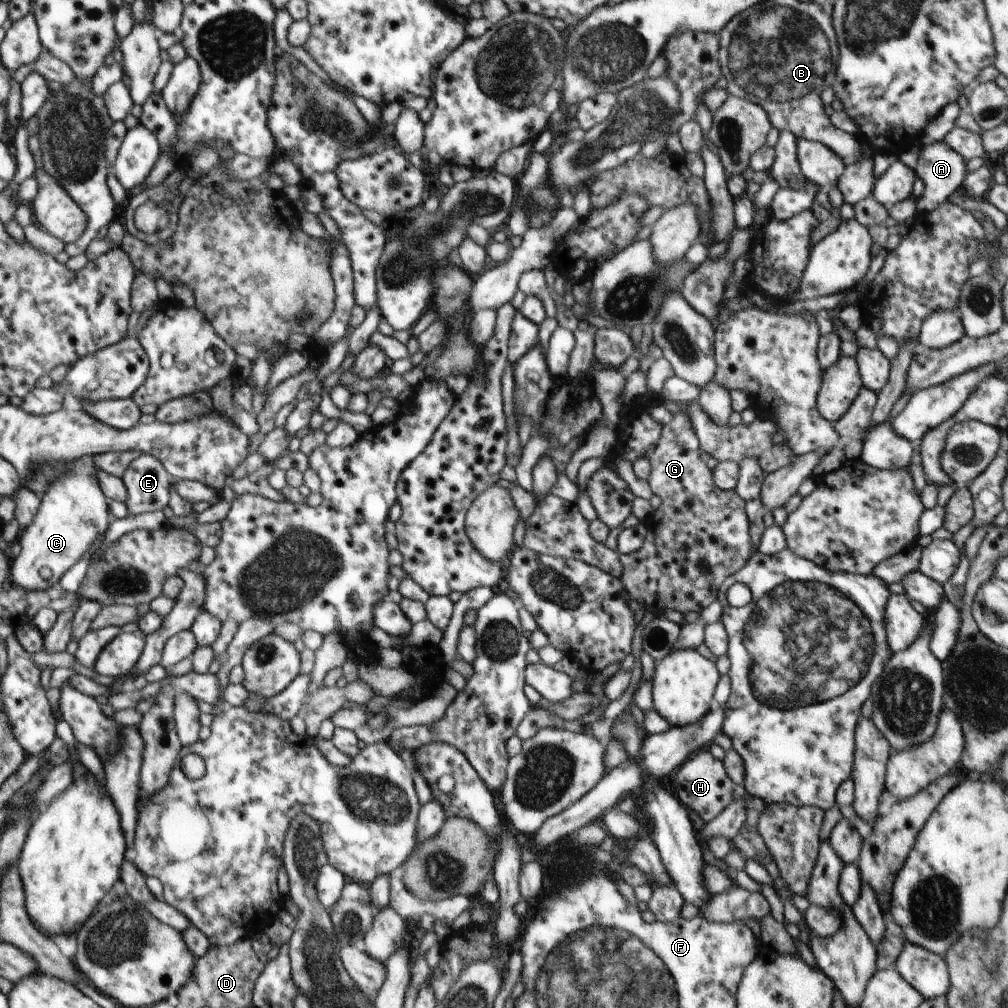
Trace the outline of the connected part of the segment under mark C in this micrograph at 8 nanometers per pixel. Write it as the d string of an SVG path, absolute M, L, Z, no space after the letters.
M91 459L72 462L69 471L41 496L33 523L20 538L20 554L13 559L10 583L25 591L43 591L58 584L62 575L87 554L92 543L107 532L108 505L98 482L98 467Z

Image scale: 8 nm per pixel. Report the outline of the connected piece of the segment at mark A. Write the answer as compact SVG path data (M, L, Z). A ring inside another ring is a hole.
M944 141L921 145L915 174L924 182L925 189L917 201L918 214L940 208L940 204L963 186L965 158Z

